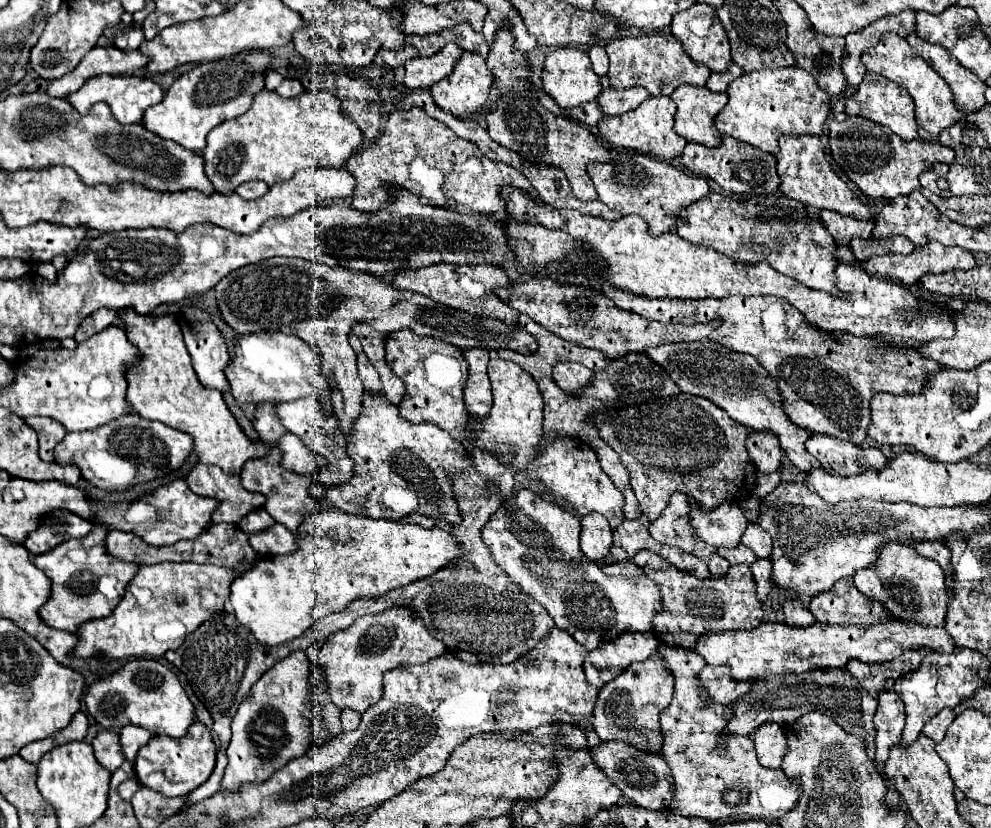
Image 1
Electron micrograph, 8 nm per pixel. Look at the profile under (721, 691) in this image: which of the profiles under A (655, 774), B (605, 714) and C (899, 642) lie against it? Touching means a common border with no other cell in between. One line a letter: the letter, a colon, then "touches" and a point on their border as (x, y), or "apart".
A: apart
B: apart
C: touches (729, 672)

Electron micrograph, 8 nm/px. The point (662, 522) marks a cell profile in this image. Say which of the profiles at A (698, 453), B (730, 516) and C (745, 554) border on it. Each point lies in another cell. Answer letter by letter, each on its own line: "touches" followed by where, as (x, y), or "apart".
A: touches (667, 503)
B: touches (694, 530)
C: touches (722, 557)

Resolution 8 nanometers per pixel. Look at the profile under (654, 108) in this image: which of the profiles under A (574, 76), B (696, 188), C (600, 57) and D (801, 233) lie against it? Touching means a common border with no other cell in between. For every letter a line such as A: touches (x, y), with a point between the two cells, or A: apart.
A: apart
B: touches (642, 152)
C: apart
D: apart

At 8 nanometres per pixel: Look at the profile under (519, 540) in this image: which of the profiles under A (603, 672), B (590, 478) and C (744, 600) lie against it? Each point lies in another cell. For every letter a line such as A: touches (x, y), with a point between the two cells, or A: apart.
A: touches (620, 634)
B: touches (575, 513)
C: touches (660, 597)

